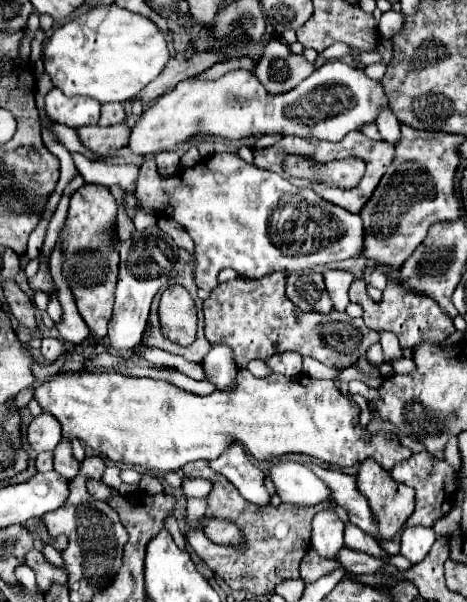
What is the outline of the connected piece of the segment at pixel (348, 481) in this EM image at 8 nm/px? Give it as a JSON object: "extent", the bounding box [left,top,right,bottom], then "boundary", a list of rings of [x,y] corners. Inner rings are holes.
{"extent":[307,464,379,540],"boundary":[[[307,464],[307,466],[333,490],[333,500],[349,512],[351,524],[359,526],[361,530],[365,530],[369,536],[377,540],[377,532],[379,532],[377,522],[369,508],[367,498],[357,488],[357,478],[339,470],[321,468],[317,464]]]}

